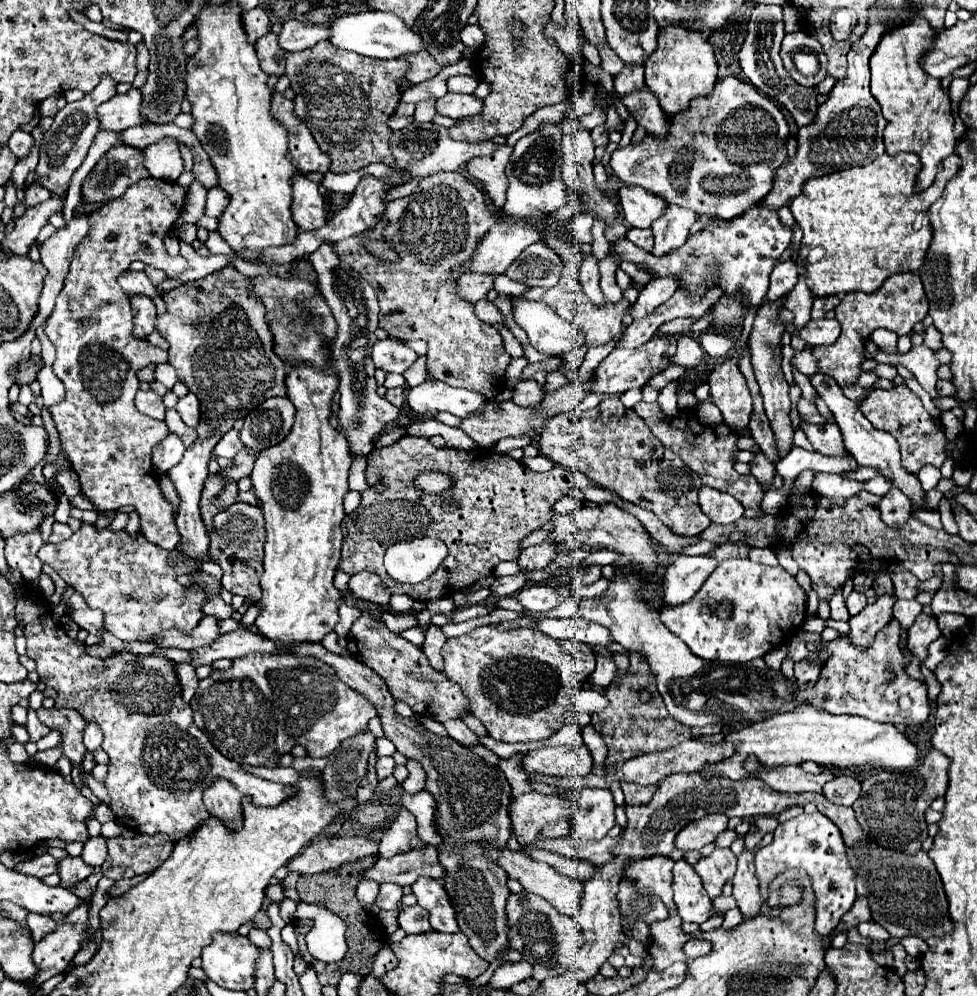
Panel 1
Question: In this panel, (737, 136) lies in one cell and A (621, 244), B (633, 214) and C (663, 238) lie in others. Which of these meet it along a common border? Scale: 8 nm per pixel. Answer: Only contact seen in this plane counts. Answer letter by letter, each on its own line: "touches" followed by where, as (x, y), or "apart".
A: touches (734, 217)
B: touches (647, 190)
C: touches (686, 208)

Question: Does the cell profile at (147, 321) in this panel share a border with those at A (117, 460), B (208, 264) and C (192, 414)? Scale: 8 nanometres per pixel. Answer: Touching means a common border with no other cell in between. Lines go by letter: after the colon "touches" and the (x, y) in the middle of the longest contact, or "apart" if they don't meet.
A: touches (132, 321)
B: apart
C: apart

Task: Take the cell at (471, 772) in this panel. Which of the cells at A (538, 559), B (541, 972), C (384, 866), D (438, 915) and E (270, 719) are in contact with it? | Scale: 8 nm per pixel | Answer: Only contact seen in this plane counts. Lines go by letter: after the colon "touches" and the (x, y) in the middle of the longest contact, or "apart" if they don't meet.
A: apart
B: touches (508, 921)
C: touches (440, 863)
D: touches (451, 905)
E: touches (322, 662)

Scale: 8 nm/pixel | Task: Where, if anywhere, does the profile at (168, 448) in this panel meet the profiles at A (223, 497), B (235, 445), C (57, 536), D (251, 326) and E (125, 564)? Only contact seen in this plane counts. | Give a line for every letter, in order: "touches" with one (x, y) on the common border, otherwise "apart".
A: apart
B: apart
C: apart
D: touches (177, 462)
E: apart

